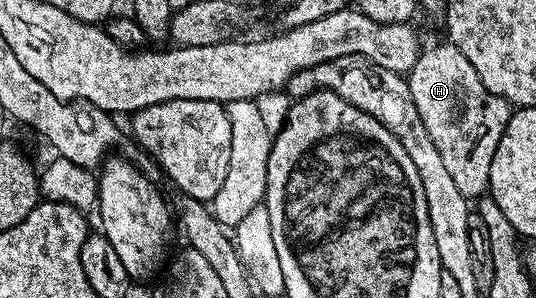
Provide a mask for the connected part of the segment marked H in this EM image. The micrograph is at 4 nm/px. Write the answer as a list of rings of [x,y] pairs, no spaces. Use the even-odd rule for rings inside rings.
[[[442,41],[438,47],[433,47],[430,51],[429,48],[422,50],[416,65],[407,73],[407,78],[409,81],[409,88],[411,89],[411,101],[415,101],[415,109],[423,121],[423,129],[427,129],[427,137],[431,137],[431,141],[435,141],[435,149],[439,149],[439,157],[443,161],[443,169],[447,169],[447,174],[455,180],[455,185],[459,189],[459,193],[463,193],[466,199],[476,201],[482,198],[489,190],[491,161],[495,161],[495,149],[499,149],[499,141],[507,129],[507,121],[511,114],[510,103],[503,97],[499,97],[495,93],[491,93],[487,90],[483,85],[483,81],[479,81],[479,73],[475,73],[475,65],[471,65],[471,61],[467,61],[467,57],[463,57],[463,53],[459,53],[459,49],[448,41]]]

